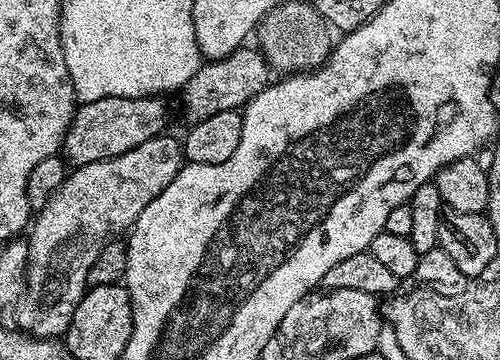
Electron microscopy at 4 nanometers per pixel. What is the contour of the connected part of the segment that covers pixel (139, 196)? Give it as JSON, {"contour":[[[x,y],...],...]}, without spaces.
{"contour":[[[163,134],[140,142],[128,154],[79,164],[67,175],[48,206],[37,209],[29,229],[26,294],[16,321],[21,331],[40,340],[65,337],[72,314],[88,287],[88,270],[100,258],[100,250],[112,234],[133,228],[136,218],[144,214],[144,206],[176,178],[183,163],[183,145],[170,134]]]}

